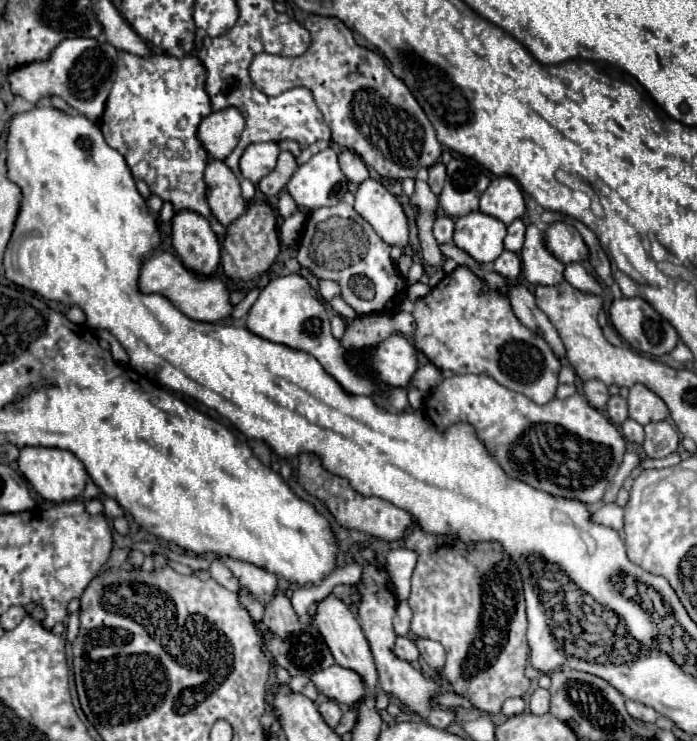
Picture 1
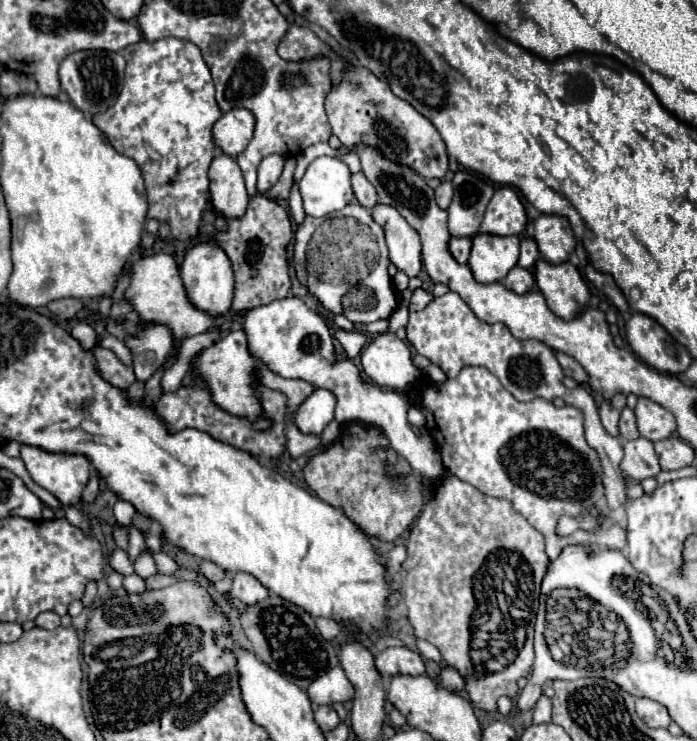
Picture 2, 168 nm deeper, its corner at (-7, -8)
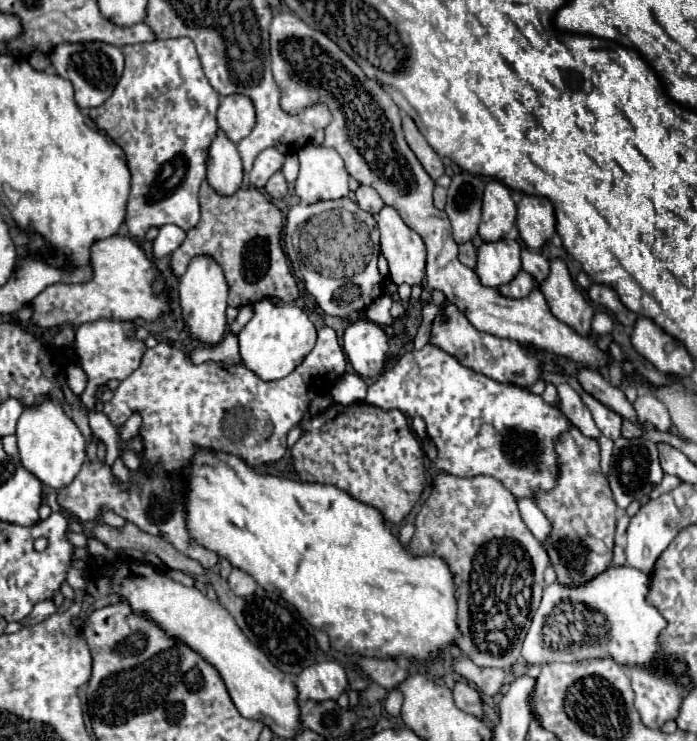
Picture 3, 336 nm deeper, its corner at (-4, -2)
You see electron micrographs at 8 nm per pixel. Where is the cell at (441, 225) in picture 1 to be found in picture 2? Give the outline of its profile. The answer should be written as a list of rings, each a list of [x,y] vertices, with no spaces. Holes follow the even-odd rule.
[[[451,238],[451,242],[449,242],[449,250],[451,250],[453,258],[455,258],[459,264],[467,264],[471,246],[473,246],[473,244],[471,244],[471,238]]]

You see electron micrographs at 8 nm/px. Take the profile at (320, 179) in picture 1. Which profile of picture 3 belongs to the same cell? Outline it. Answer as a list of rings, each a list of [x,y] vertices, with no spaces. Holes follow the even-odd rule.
[[[306,144],[300,152],[300,172],[296,178],[296,194],[302,202],[338,200],[350,194],[348,172],[336,150]]]

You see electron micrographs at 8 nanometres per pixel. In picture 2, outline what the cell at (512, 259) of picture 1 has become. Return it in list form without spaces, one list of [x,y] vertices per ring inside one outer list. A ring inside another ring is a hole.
[[[515,266],[507,274],[507,278],[503,280],[503,286],[509,288],[511,292],[515,292],[515,294],[525,294],[535,286],[535,278],[533,278],[533,274],[529,270],[525,270],[521,266]]]

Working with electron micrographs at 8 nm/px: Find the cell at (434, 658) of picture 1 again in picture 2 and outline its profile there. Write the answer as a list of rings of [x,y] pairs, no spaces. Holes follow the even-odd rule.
[[[441,668],[441,686],[449,692],[459,694],[465,688],[465,680],[461,678],[461,674],[455,668]]]

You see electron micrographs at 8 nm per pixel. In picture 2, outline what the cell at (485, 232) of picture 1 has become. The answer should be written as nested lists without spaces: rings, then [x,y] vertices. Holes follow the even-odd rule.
[[[473,236],[473,248],[469,256],[469,268],[475,280],[481,284],[501,282],[509,268],[517,266],[519,260],[519,238],[517,236]]]

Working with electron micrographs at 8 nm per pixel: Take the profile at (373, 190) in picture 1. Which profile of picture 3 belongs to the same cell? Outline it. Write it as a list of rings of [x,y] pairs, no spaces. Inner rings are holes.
[[[384,206],[376,214],[380,228],[382,254],[390,266],[390,280],[394,284],[420,284],[426,268],[424,240],[410,230],[392,206]]]

